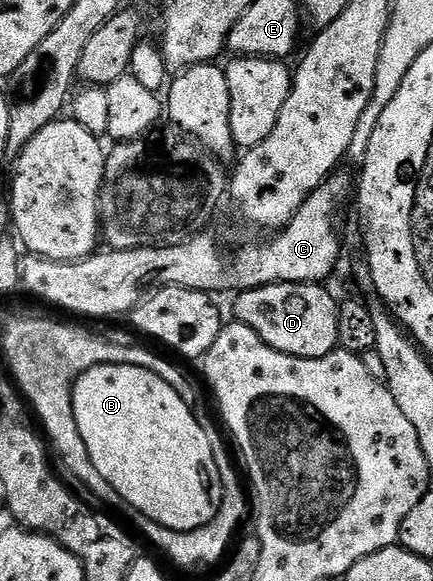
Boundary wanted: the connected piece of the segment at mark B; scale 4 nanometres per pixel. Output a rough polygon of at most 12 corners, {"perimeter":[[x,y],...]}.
{"perimeter":[[100,365],[75,381],[100,477],[141,518],[214,520],[216,457],[156,373]]}

